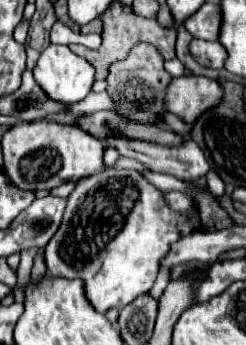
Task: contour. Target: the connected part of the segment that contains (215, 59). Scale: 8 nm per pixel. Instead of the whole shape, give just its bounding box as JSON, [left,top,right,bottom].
[189,39,227,69]

